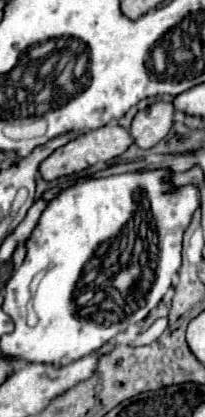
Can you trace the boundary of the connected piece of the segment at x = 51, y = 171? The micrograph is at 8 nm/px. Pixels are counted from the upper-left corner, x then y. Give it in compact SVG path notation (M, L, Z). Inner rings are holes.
M119 124L101 126L101 128L97 128L97 130L91 130L91 132L87 132L87 134L77 136L75 140L71 140L71 142L67 142L65 146L57 148L51 156L47 156L47 158L41 162L39 172L41 172L41 176L43 176L45 180L49 180L49 182L51 182L51 180L57 180L57 178L63 178L63 176L71 176L71 174L75 174L75 172L81 172L81 170L93 166L95 162L107 162L107 160L111 160L111 158L115 158L115 156L121 156L131 144L133 144L133 138L131 138L131 134L129 134L123 126L119 126Z

